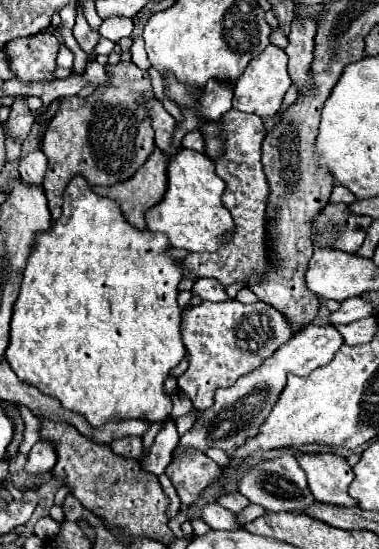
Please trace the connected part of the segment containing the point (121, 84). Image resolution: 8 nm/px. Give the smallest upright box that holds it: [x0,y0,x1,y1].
[41,62,155,222]

